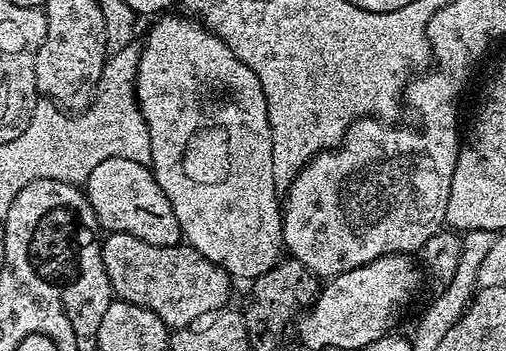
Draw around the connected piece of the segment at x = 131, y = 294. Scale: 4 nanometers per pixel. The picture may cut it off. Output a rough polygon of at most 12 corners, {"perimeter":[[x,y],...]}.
{"perimeter":[[107,233],[118,300],[174,331],[226,306],[231,274],[186,243]]}

